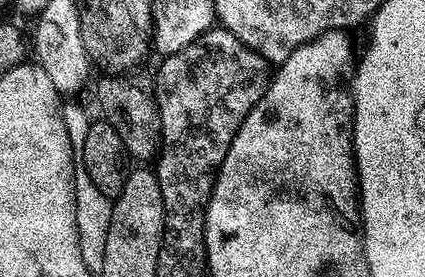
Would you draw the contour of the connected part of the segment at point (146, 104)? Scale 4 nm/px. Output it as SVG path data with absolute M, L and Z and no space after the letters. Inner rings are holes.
M143 72L108 73L95 86L95 98L103 105L102 117L114 131L121 136L121 141L132 159L154 159L159 152L161 140L161 120L155 104L155 87L152 79Z

